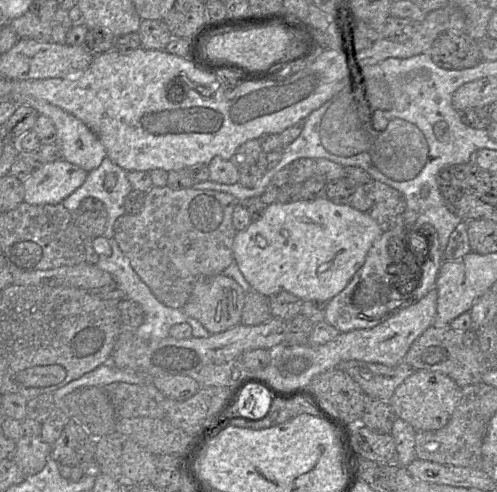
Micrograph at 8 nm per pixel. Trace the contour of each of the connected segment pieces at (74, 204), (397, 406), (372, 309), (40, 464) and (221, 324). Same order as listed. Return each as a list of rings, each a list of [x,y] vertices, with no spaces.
[[[106,156],[97,168],[88,172],[85,182],[65,198],[62,205],[70,212],[77,213],[85,198],[102,201],[108,216],[103,236],[111,239],[115,221],[126,214],[125,199],[132,190],[127,171]]]
[[[412,371],[412,373],[397,387],[389,403],[397,417],[408,422],[416,431],[438,430],[444,427],[452,416],[461,399],[461,391],[462,388],[443,373]]]
[[[400,217],[395,227],[382,235],[373,243],[363,266],[355,273],[348,285],[335,297],[326,303],[324,321],[335,327],[340,333],[358,329],[372,328],[402,309],[420,301],[435,287],[440,267],[443,263],[443,251],[441,249],[437,232],[434,238],[430,254],[424,258],[425,274],[415,282],[398,282],[401,277],[391,275],[387,267],[393,264],[388,253],[388,244],[391,238],[404,238],[403,227],[400,226]]]
[[[23,435],[16,441],[14,462],[26,475],[33,475],[43,469],[50,457],[51,445],[40,436]]]
[[[220,273],[199,280],[182,311],[187,317],[201,323],[210,334],[221,333],[241,323],[245,295],[246,293],[234,279]]]

